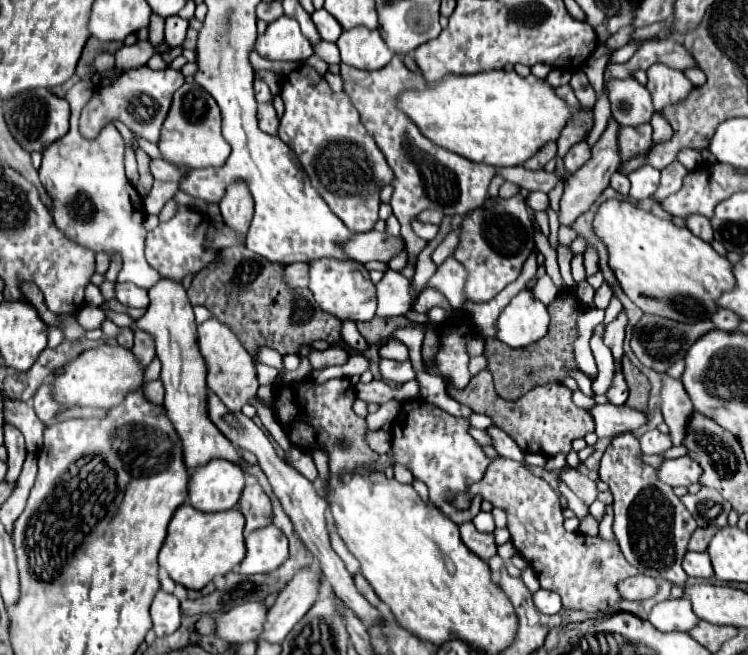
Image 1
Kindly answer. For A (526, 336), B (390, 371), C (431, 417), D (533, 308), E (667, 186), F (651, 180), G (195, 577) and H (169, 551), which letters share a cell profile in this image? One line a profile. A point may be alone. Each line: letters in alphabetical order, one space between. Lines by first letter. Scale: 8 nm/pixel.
A D
B
C
E
F
G H

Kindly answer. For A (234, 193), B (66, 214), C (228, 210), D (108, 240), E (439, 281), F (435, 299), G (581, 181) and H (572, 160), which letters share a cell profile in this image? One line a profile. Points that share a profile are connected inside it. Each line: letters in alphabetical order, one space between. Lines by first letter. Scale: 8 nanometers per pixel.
A C
B D
E
F
G
H

